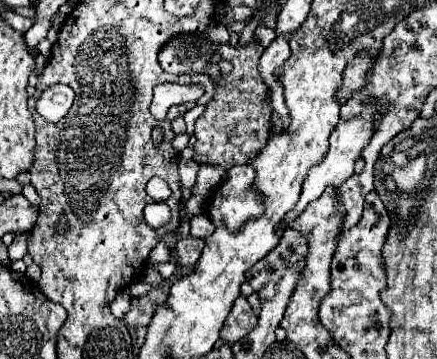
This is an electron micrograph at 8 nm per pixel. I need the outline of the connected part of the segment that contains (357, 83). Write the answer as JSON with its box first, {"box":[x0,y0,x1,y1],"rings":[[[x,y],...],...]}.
{"box":[338,53,376,103],"rings":[[[366,53],[350,61],[350,65],[344,71],[344,85],[338,91],[338,101],[340,103],[346,103],[356,89],[362,89],[366,85],[364,77],[366,77],[366,71],[374,65],[374,61],[376,61],[376,57],[368,57]]]}

